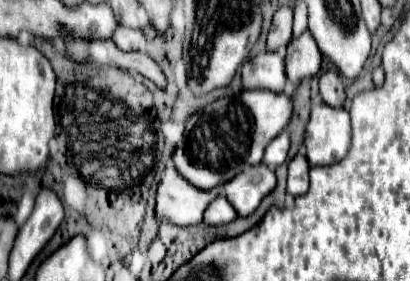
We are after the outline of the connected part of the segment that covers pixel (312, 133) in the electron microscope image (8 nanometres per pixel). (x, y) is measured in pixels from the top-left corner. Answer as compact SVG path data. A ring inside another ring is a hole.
M316 105L306 125L306 159L310 167L332 165L350 147L350 115L346 109Z

